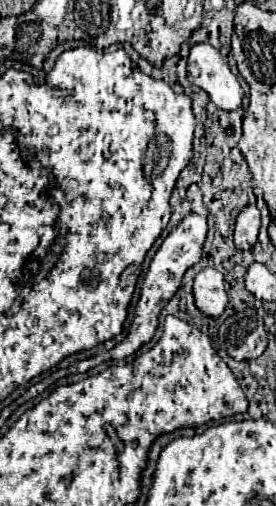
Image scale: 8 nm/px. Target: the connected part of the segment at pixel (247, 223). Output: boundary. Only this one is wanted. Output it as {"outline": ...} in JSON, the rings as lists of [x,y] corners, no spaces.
{"outline":[[[246,206],[236,218],[234,228],[234,244],[238,250],[250,250],[258,240],[260,230],[260,212],[256,206]]]}

